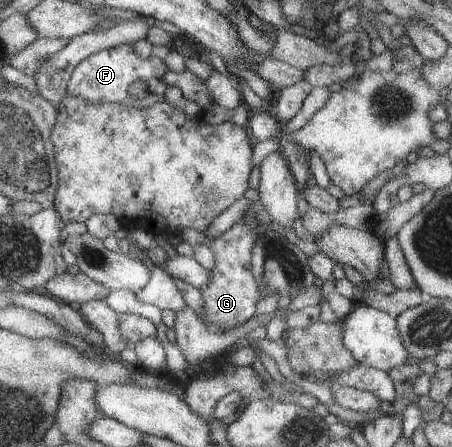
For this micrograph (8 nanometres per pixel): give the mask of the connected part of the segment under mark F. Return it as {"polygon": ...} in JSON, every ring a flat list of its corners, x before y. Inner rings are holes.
{"polygon":[[121,44,96,51,82,59,69,76,65,94,86,99,88,102,122,103,125,107,137,109,163,101,163,91,171,85,181,90,183,100,195,101,195,93,205,91,204,81,187,69,181,72,170,71,161,58,151,55,148,59,141,59,132,48,130,44],[135,80,143,81,148,89,148,94,142,100,133,99,127,94,127,86]]}

